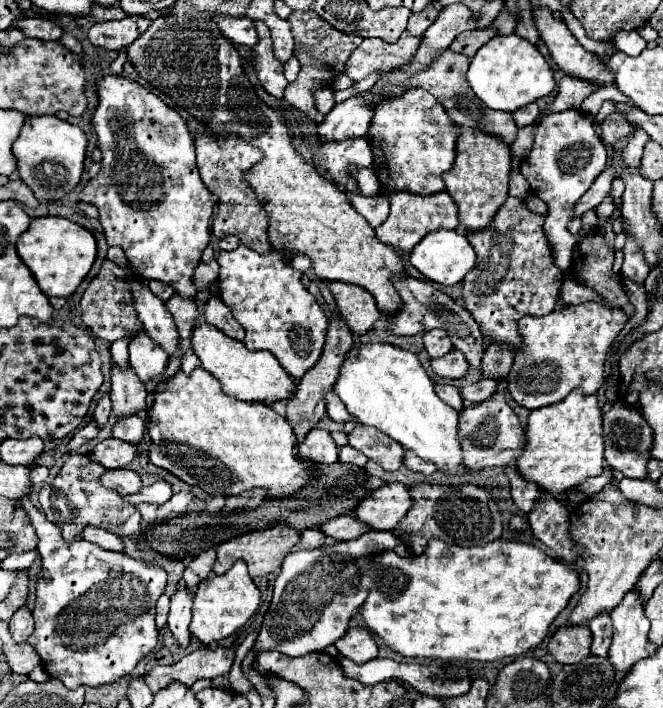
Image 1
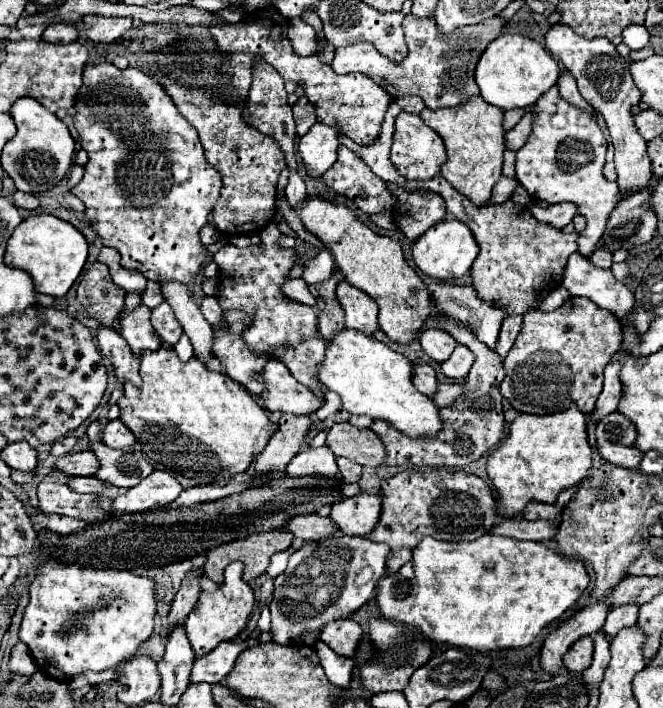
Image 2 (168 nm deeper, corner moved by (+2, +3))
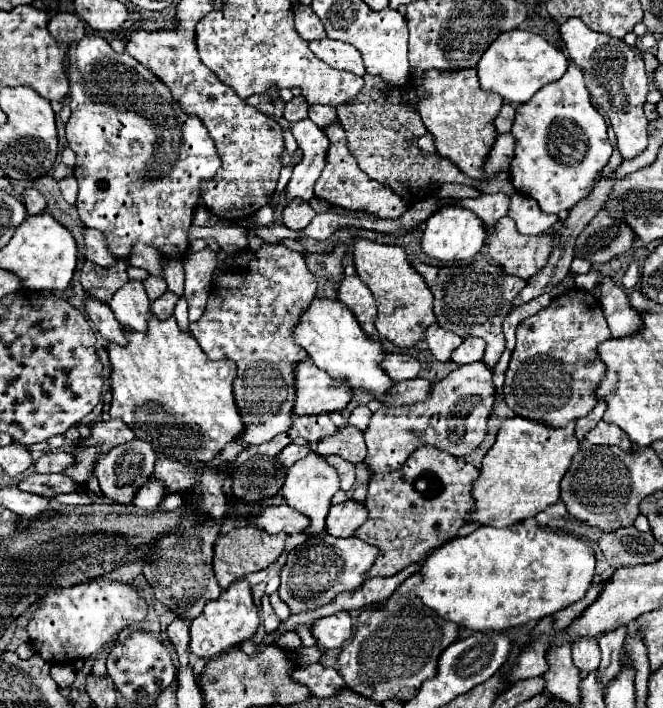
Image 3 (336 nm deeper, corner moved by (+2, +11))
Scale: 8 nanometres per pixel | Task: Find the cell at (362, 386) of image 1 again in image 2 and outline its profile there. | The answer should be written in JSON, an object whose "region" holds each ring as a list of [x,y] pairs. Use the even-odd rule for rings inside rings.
{"region":[[[342,329],[326,343],[324,361],[318,367],[318,379],[342,399],[342,407],[348,413],[370,415],[372,419],[390,421],[396,429],[408,437],[434,437],[442,429],[438,407],[428,395],[414,389],[412,363],[392,351],[388,345],[376,341],[354,329]]]}

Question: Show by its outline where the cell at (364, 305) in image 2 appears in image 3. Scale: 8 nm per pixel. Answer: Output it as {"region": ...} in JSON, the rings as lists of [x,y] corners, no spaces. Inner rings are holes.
{"region":[[[350,275],[350,277],[342,279],[342,285],[338,289],[338,299],[354,313],[354,317],[358,319],[364,333],[374,335],[374,331],[376,331],[376,327],[374,327],[376,303],[374,303],[370,289],[358,275]]]}

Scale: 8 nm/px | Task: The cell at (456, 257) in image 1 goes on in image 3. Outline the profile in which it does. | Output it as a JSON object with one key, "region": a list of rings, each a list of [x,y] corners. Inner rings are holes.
{"region":[[[442,207],[438,209],[428,221],[426,229],[422,233],[422,251],[442,263],[452,263],[452,261],[466,261],[472,259],[484,245],[486,241],[486,229],[482,219],[478,219],[472,211],[462,209],[462,207]]]}

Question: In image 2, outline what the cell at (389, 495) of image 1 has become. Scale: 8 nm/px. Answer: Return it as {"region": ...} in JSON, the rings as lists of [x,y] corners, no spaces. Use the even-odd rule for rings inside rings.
{"region":[[[358,493],[350,499],[334,503],[330,519],[344,535],[364,537],[378,523],[380,501],[382,499],[378,495]]]}

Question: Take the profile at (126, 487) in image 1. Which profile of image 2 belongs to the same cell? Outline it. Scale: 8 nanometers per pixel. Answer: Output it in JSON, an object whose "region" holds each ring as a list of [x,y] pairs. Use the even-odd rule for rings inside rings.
{"region":[[[70,477],[68,481],[66,481],[66,485],[70,487],[70,489],[74,489],[76,493],[94,493],[94,495],[98,495],[102,489],[104,489],[104,485],[102,485],[102,481],[98,481],[96,477]]]}

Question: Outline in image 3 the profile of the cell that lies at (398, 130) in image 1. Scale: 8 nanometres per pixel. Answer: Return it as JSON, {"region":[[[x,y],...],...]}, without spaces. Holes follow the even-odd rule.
{"region":[[[426,131],[424,135],[420,137],[414,137],[414,145],[426,153],[436,153],[436,147],[434,147],[434,137]]]}

